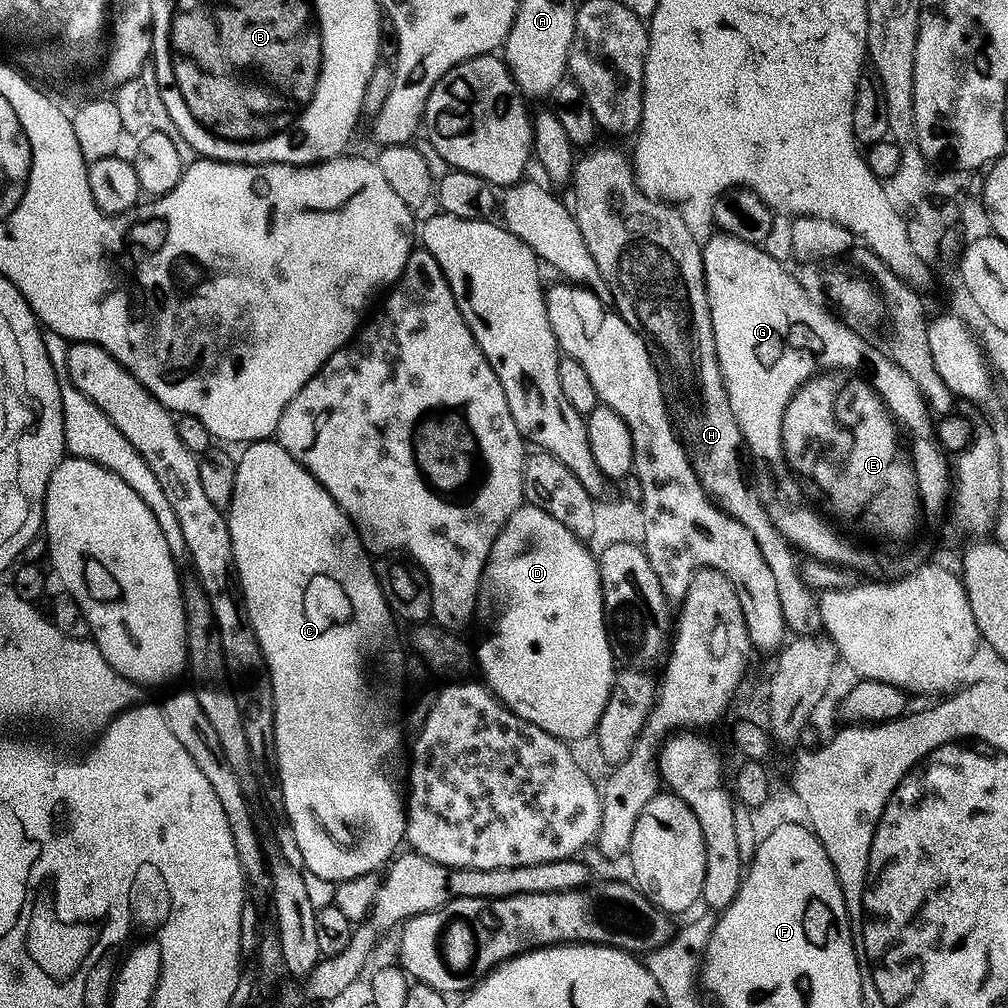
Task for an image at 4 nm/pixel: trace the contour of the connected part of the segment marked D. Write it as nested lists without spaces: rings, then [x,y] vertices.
[[[525,502],[520,505],[518,510],[514,510],[514,514],[510,514],[506,526],[502,526],[502,530],[488,555],[484,576],[480,579],[478,616],[479,619],[484,619],[484,633],[481,634],[480,641],[474,644],[474,660],[477,665],[480,663],[480,672],[484,675],[482,677],[483,683],[500,703],[514,714],[518,714],[518,718],[546,730],[546,734],[556,736],[565,742],[584,740],[587,736],[589,739],[595,733],[598,722],[602,718],[602,710],[606,710],[606,702],[614,679],[612,644],[608,640],[608,627],[604,625],[600,566],[594,552],[592,556],[588,547],[589,545],[585,541],[570,534],[570,530],[566,530],[566,526],[562,526],[562,522],[550,518],[550,514],[546,514],[546,510],[538,510],[538,506]]]

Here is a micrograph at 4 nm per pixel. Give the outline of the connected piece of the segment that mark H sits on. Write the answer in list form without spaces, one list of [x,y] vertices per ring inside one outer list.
[[[598,147],[585,151],[585,156],[581,155],[575,161],[570,189],[572,188],[573,194],[576,195],[574,215],[578,230],[582,230],[582,238],[590,250],[590,258],[594,258],[594,263],[598,265],[598,274],[602,274],[610,290],[611,307],[625,322],[635,328],[646,342],[648,353],[651,354],[656,369],[660,371],[664,400],[672,413],[676,434],[680,437],[680,444],[686,450],[688,461],[702,490],[720,509],[730,514],[730,518],[742,522],[742,526],[746,526],[746,530],[754,534],[754,542],[758,542],[758,550],[762,550],[762,558],[766,558],[766,566],[770,566],[770,574],[774,574],[774,586],[778,586],[785,629],[796,636],[815,636],[821,631],[822,622],[817,593],[800,577],[801,565],[798,559],[796,560],[797,553],[770,522],[753,481],[746,471],[738,422],[734,418],[734,410],[730,410],[730,398],[726,394],[720,363],[716,357],[714,330],[704,285],[704,253],[701,241],[696,241],[691,226],[684,221],[684,216],[676,209],[679,207],[675,203],[647,196],[636,185],[632,161],[625,153],[623,156],[616,148]]]

